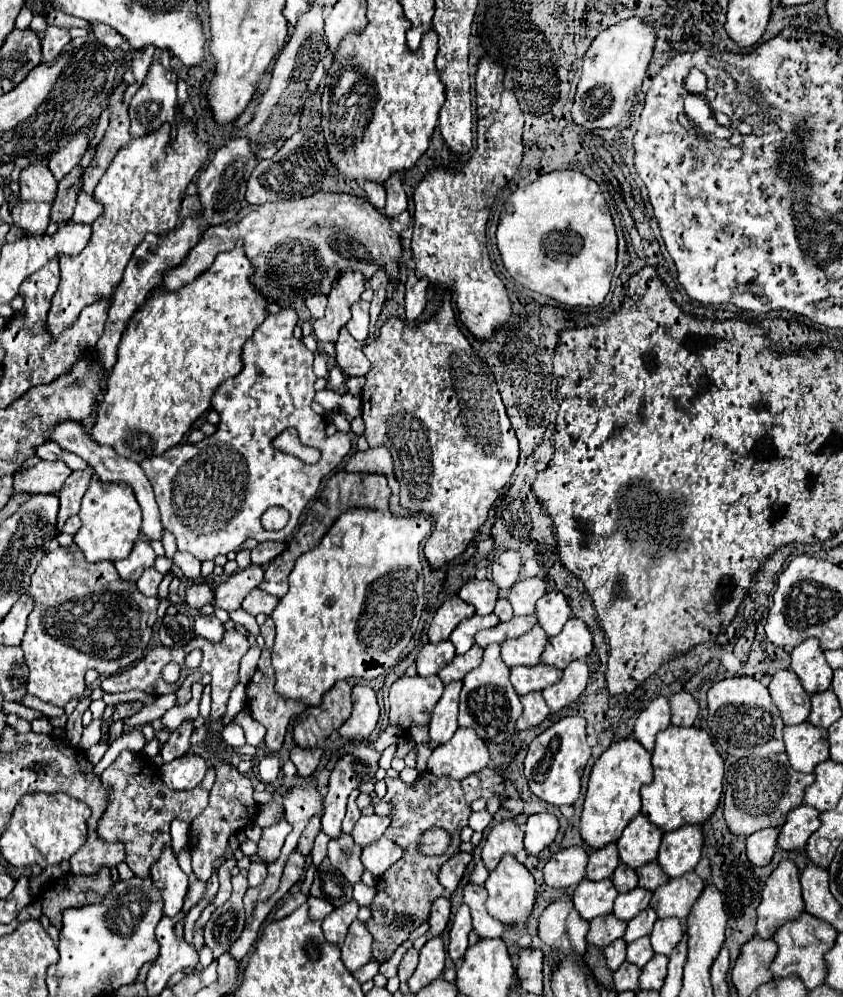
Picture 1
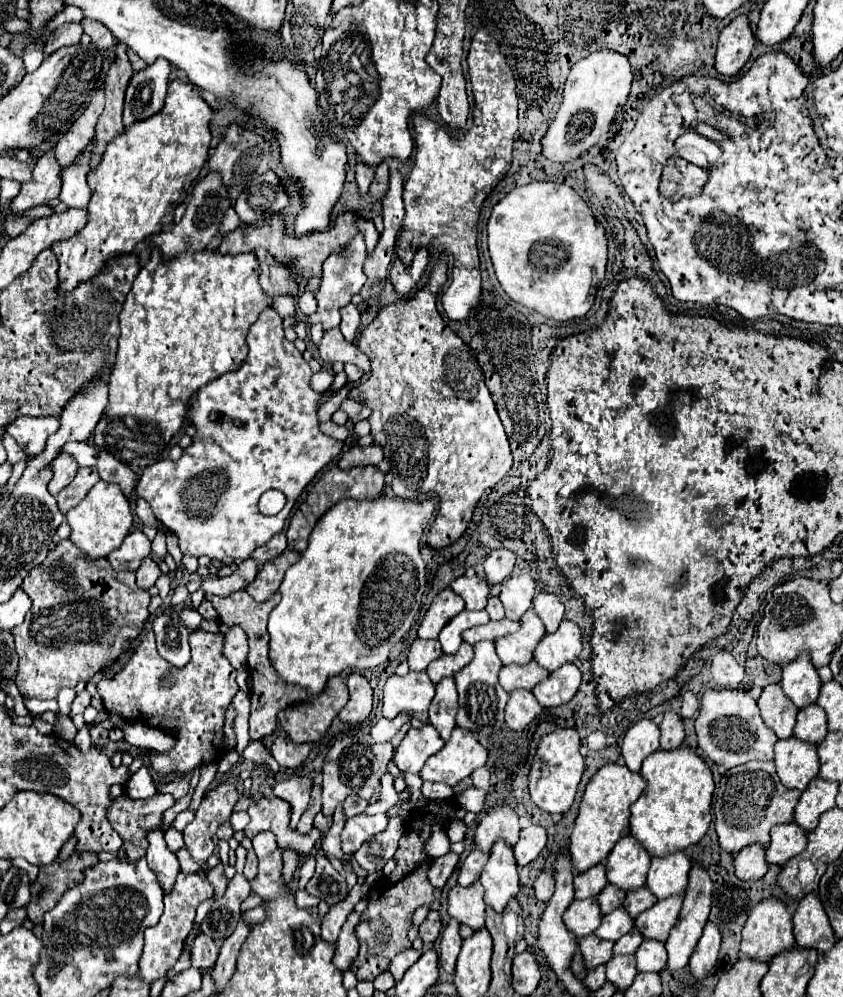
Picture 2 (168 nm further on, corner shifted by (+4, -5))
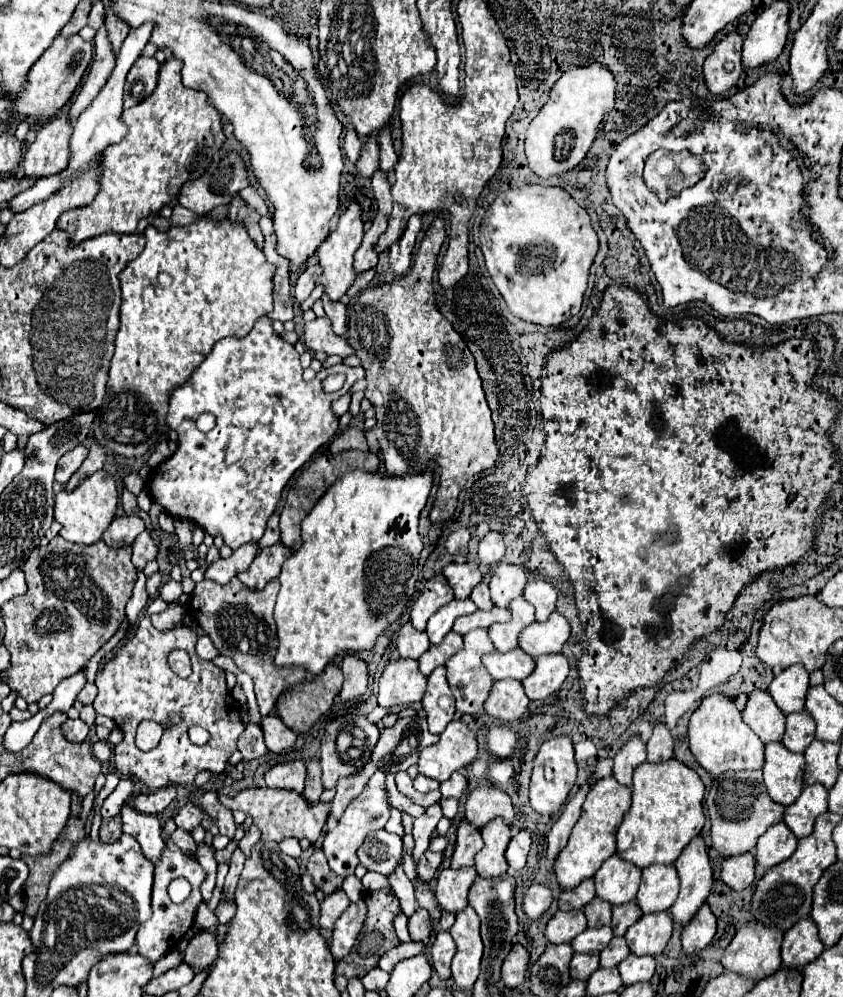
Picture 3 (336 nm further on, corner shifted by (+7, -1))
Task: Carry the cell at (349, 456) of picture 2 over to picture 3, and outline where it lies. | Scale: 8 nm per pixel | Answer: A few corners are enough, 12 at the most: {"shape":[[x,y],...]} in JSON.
{"shape":[[347,428],[329,444],[331,454],[365,450],[367,440],[359,428]]}

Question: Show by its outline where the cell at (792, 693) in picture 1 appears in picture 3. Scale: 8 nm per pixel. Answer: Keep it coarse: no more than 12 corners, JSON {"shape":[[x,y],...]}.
{"shape":[[767,690],[749,694],[743,720],[765,744],[783,738],[785,714]]}

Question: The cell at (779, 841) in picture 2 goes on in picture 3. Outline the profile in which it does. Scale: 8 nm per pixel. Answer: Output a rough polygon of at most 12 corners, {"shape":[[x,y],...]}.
{"shape":[[779,822],[757,840],[755,858],[765,870],[787,860],[797,836]]}

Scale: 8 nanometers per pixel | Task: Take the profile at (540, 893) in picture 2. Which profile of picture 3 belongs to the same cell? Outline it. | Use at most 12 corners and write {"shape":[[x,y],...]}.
{"shape":[[531,884],[523,896],[525,914],[535,920],[551,904],[545,884]]}

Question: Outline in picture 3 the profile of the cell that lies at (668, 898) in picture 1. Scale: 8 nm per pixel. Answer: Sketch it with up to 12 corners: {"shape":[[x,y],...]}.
{"shape":[[669,912],[643,914],[625,934],[633,954],[661,954]]}

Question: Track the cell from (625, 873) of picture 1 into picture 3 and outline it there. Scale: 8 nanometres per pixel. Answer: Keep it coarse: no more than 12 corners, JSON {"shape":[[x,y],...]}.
{"shape":[[593,898],[585,908],[587,926],[611,924],[611,906]]}

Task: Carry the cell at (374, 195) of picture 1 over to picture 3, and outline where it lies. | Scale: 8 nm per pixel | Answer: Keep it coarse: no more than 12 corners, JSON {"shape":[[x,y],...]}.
{"shape":[[349,126],[345,134],[345,154],[355,164],[361,156],[361,140]]}

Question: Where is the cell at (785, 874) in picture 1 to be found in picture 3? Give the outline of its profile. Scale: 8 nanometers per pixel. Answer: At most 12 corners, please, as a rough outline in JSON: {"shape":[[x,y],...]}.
{"shape":[[747,922],[725,970],[761,980],[781,968],[781,930]]}

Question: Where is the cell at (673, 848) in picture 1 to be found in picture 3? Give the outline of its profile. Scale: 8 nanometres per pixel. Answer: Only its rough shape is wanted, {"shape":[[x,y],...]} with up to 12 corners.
{"shape":[[673,864],[643,870],[637,904],[645,914],[669,910],[679,894]]}

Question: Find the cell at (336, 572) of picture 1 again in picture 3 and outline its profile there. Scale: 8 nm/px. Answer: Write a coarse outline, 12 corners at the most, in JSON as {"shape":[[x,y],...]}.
{"shape":[[353,470],[301,522],[277,666],[373,650],[417,596],[429,472]]}

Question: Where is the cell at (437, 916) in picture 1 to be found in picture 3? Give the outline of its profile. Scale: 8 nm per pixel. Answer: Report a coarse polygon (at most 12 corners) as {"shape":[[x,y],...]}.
{"shape":[[425,908],[409,918],[413,940],[427,940],[431,934],[431,916]]}

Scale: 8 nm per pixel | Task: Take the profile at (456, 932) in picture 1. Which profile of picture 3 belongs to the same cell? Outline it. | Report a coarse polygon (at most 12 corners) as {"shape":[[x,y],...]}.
{"shape":[[449,930],[437,932],[431,962],[443,980],[451,978],[455,942]]}

